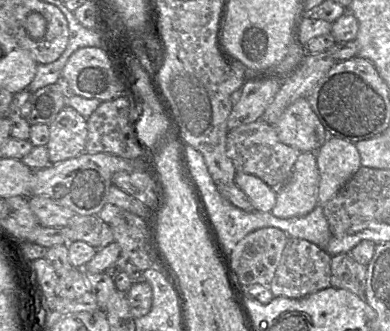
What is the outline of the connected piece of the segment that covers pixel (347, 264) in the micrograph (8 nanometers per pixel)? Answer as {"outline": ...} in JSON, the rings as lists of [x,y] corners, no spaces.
{"outline":[[[349,253],[331,258],[331,287],[346,289],[359,297],[365,296],[366,266],[355,261]]]}

